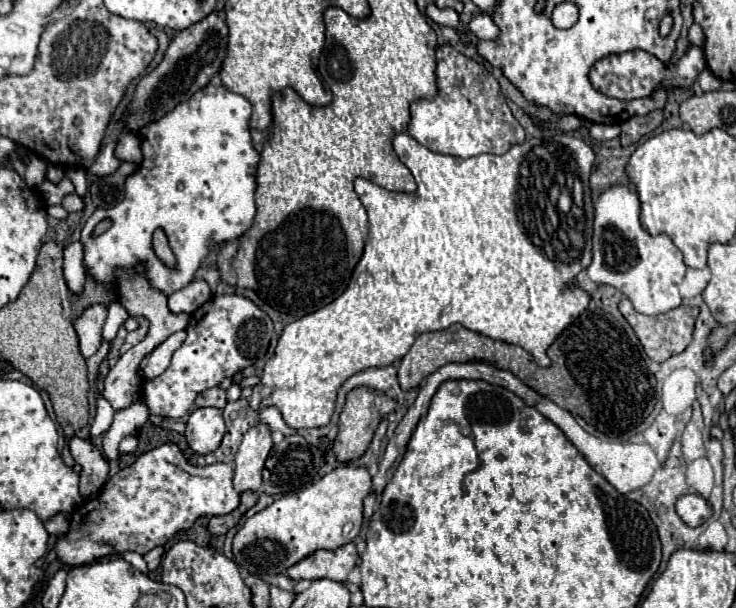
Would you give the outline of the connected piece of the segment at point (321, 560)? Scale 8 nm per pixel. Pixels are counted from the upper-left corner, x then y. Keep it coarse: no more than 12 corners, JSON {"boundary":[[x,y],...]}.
{"boundary":[[356,546],[318,550],[286,570],[292,580],[346,582]]}

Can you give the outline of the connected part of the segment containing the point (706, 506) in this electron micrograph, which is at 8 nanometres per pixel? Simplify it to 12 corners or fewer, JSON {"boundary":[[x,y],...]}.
{"boundary":[[684,494],[676,512],[688,526],[712,516],[712,506],[700,494]]}

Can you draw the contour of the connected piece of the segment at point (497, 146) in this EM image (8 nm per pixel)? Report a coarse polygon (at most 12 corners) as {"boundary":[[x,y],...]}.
{"boundary":[[448,44],[408,134],[470,158],[524,142],[498,80]]}

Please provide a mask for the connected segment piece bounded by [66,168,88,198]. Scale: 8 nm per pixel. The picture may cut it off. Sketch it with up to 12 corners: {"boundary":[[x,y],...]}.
{"boundary":[[82,168],[66,170],[76,186],[76,194],[86,194],[86,174]]}

